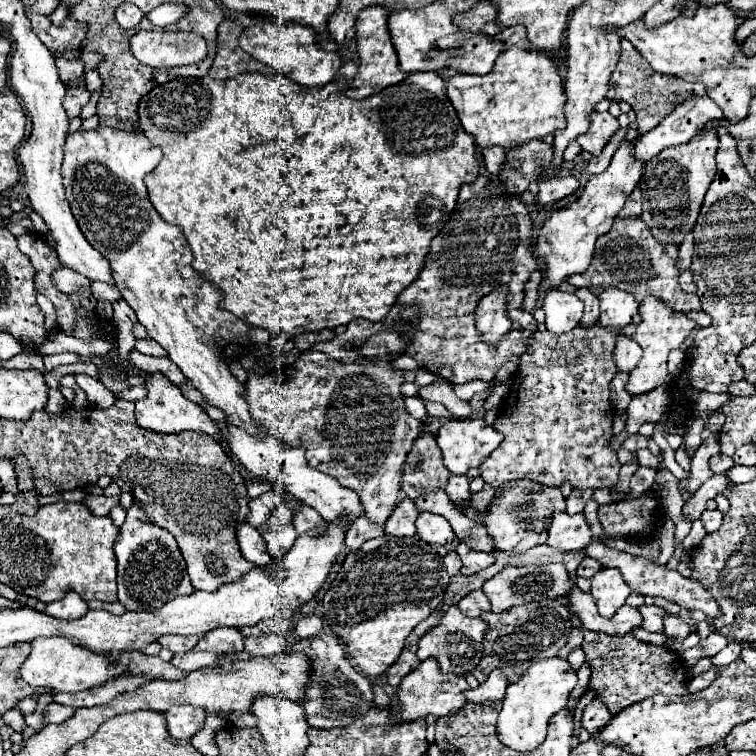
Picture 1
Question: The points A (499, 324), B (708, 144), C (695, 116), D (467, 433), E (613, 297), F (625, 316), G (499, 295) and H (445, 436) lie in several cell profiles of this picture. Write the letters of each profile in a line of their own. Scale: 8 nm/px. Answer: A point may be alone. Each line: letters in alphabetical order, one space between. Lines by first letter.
A G
B
C
D H
E F

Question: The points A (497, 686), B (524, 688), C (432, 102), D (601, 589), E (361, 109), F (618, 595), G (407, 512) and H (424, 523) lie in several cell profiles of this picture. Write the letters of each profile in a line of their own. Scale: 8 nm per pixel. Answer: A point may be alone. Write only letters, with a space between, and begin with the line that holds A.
A
B
C E
D F
G
H

